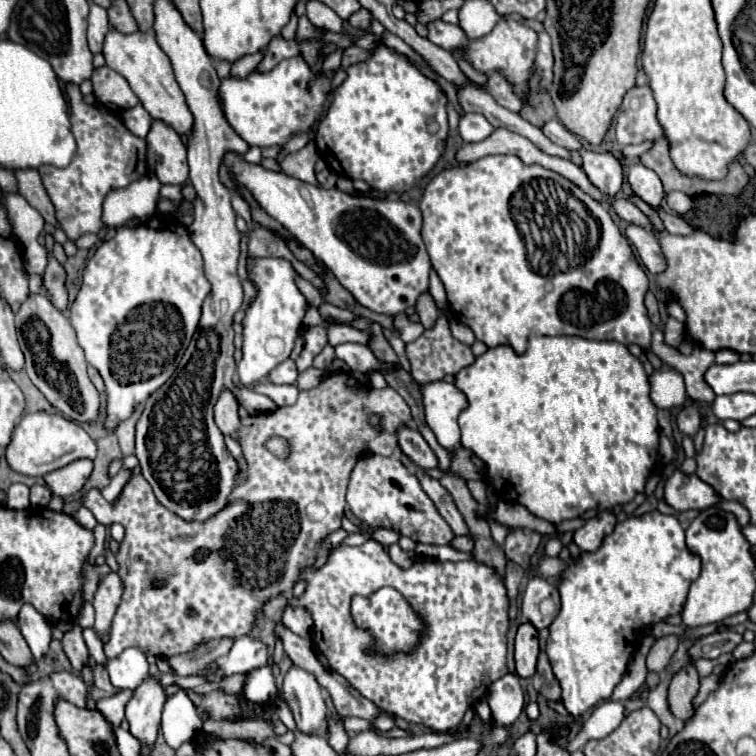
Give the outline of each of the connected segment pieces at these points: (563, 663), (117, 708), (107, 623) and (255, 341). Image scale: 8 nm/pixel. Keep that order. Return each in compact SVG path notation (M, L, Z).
M659 511L641 517L629 517L617 523L615 531L605 537L603 545L593 553L583 553L581 559L571 561L569 551L561 551L561 559L569 561L569 569L561 575L557 589L561 593L561 611L549 625L549 639L545 651L553 665L553 673L561 683L561 701L575 721L583 721L589 709L599 701L611 697L613 689L621 683L627 665L633 657L635 629L659 623L667 615L681 613L691 581L699 577L699 559L685 545L685 531L679 521Z
M123 689L117 691L113 697L107 697L107 699L99 699L97 701L97 709L103 713L103 717L111 723L113 729L117 729L123 721L123 709L125 709L125 703L131 699L133 691L129 689Z
M109 573L103 577L103 581L97 587L93 607L95 607L95 633L103 643L107 643L109 633L111 633L111 623L115 617L115 611L121 603L123 595L123 585L117 573Z
M249 259L247 277L257 283L259 293L255 303L245 311L243 319L243 359L237 365L239 383L255 387L263 381L283 359L289 357L293 341L301 329L307 301L295 285L295 271L283 259Z

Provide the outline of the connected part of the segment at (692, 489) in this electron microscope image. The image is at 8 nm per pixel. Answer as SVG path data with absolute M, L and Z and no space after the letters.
M679 469L665 483L665 503L671 505L675 511L689 511L689 509L707 509L713 503L721 501L713 489L703 483L697 475L685 475Z

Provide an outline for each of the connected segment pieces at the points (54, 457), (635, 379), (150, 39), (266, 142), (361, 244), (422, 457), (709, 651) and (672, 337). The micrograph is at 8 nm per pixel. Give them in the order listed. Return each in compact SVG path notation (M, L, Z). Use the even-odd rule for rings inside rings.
M27 413L21 417L17 423L11 443L7 447L5 459L9 467L17 473L29 475L29 477L43 477L49 471L61 469L69 465L75 459L95 459L97 457L97 447L95 441L73 421L61 417L61 415L51 415L51 413Z
M531 335L529 347L523 355L517 355L511 345L499 345L493 349L487 349L483 355L471 363L471 367L463 367L459 375L455 375L455 387L465 393L467 397L467 409L459 415L459 427L461 427L461 447L475 451L479 459L485 463L489 487L499 487L493 493L503 491L503 501L513 501L523 507L527 507L529 513L535 517L541 517L551 523L569 521L575 517L583 517L591 509L613 509L615 505L625 505L635 499L635 495L645 491L647 477L651 469L655 467L659 459L659 425L657 425L657 407L651 403L651 383L647 383L647 373L643 369L643 363L629 353L623 343L607 343L607 341L591 341L583 337L541 337Z
M111 27L105 35L103 55L105 55L107 65L127 79L133 93L139 97L139 101L143 103L143 107L149 111L149 115L153 119L161 119L163 123L171 125L177 133L185 133L185 135L189 133L191 123L193 123L193 115L189 113L185 97L173 77L171 61L157 45L153 31L151 33L149 31L135 31L135 33L125 35L125 33L115 31Z
M291 57L287 61L281 61L273 71L267 73L267 79L263 77L265 77L263 73L253 71L247 79L229 77L221 81L223 113L227 121L233 125L233 129L249 145L275 147L283 145L289 137L313 127L329 93L329 79L323 73L313 75L303 57ZM283 79L289 79L289 85L283 87Z
M227 153L225 163L237 181L253 193L263 211L285 225L303 247L321 259L363 307L397 315L413 307L419 295L429 289L431 261L421 239L421 211L417 205L353 197L337 189L327 191L277 171L265 171L243 161L237 153Z
M401 427L397 433L397 444L415 465L419 465L423 469L437 467L437 457L431 453L429 445L425 443L425 439L421 437L421 433L417 429Z
M717 631L717 633L711 633L707 637L697 639L689 647L687 653L689 653L691 661L697 661L701 657L717 659L723 653L731 653L741 641L743 641L743 635L739 635L737 631Z
M669 316L664 328L665 343L678 347L684 339L684 331L684 324Z

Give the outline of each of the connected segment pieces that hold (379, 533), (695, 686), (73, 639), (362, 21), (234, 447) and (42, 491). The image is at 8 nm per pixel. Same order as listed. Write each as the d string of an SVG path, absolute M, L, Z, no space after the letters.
M375 529L373 531L373 539L383 543L383 545L393 545L393 543L399 541L399 537L401 535L397 531L391 531L391 529Z
M685 665L681 671L673 675L669 685L669 709L677 719L689 721L691 715L695 715L693 699L697 691L699 691L699 675L693 665Z
M75 623L73 628L64 634L63 641L61 641L61 645L75 669L81 669L89 657L82 631L82 627Z
M359 9L357 13L353 13L353 15L349 17L347 23L349 23L351 27L355 27L355 29L369 31L369 27L371 27L371 13L369 13L367 9Z
M224 435L224 441L231 455L233 455L233 457L237 460L240 473L244 474L246 472L247 465L243 457L241 447L239 446L239 444L236 441L234 441L229 436Z
M33 485L31 487L31 505L33 507L47 507L51 501L51 491L43 485Z

